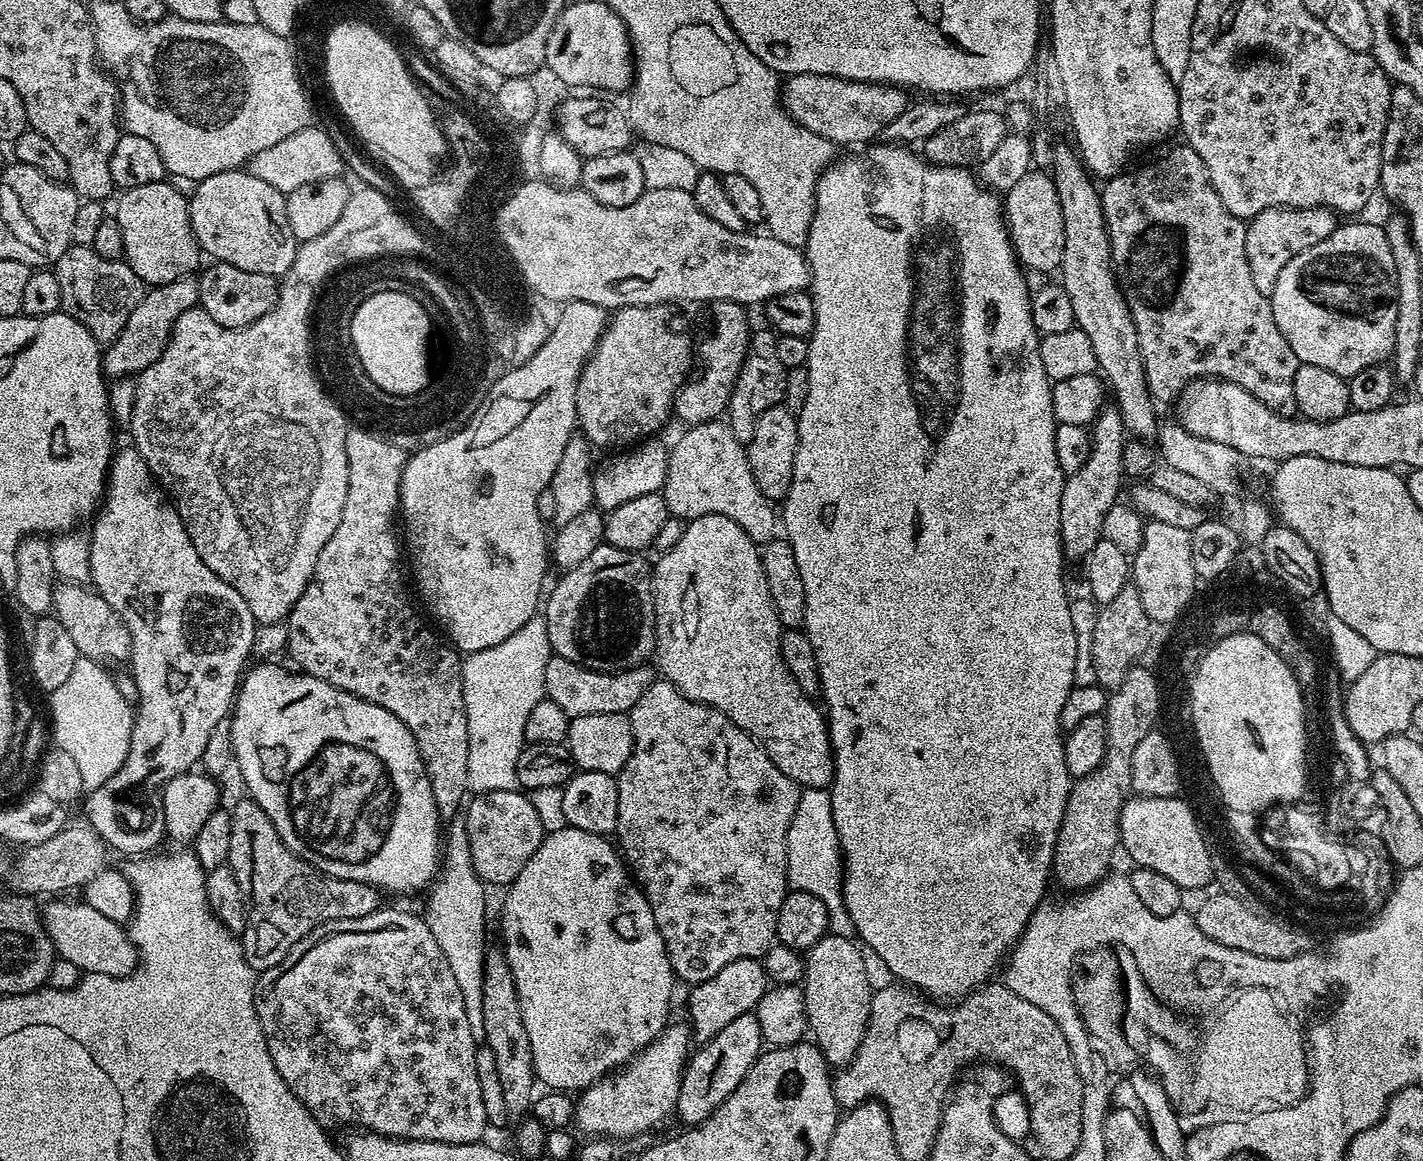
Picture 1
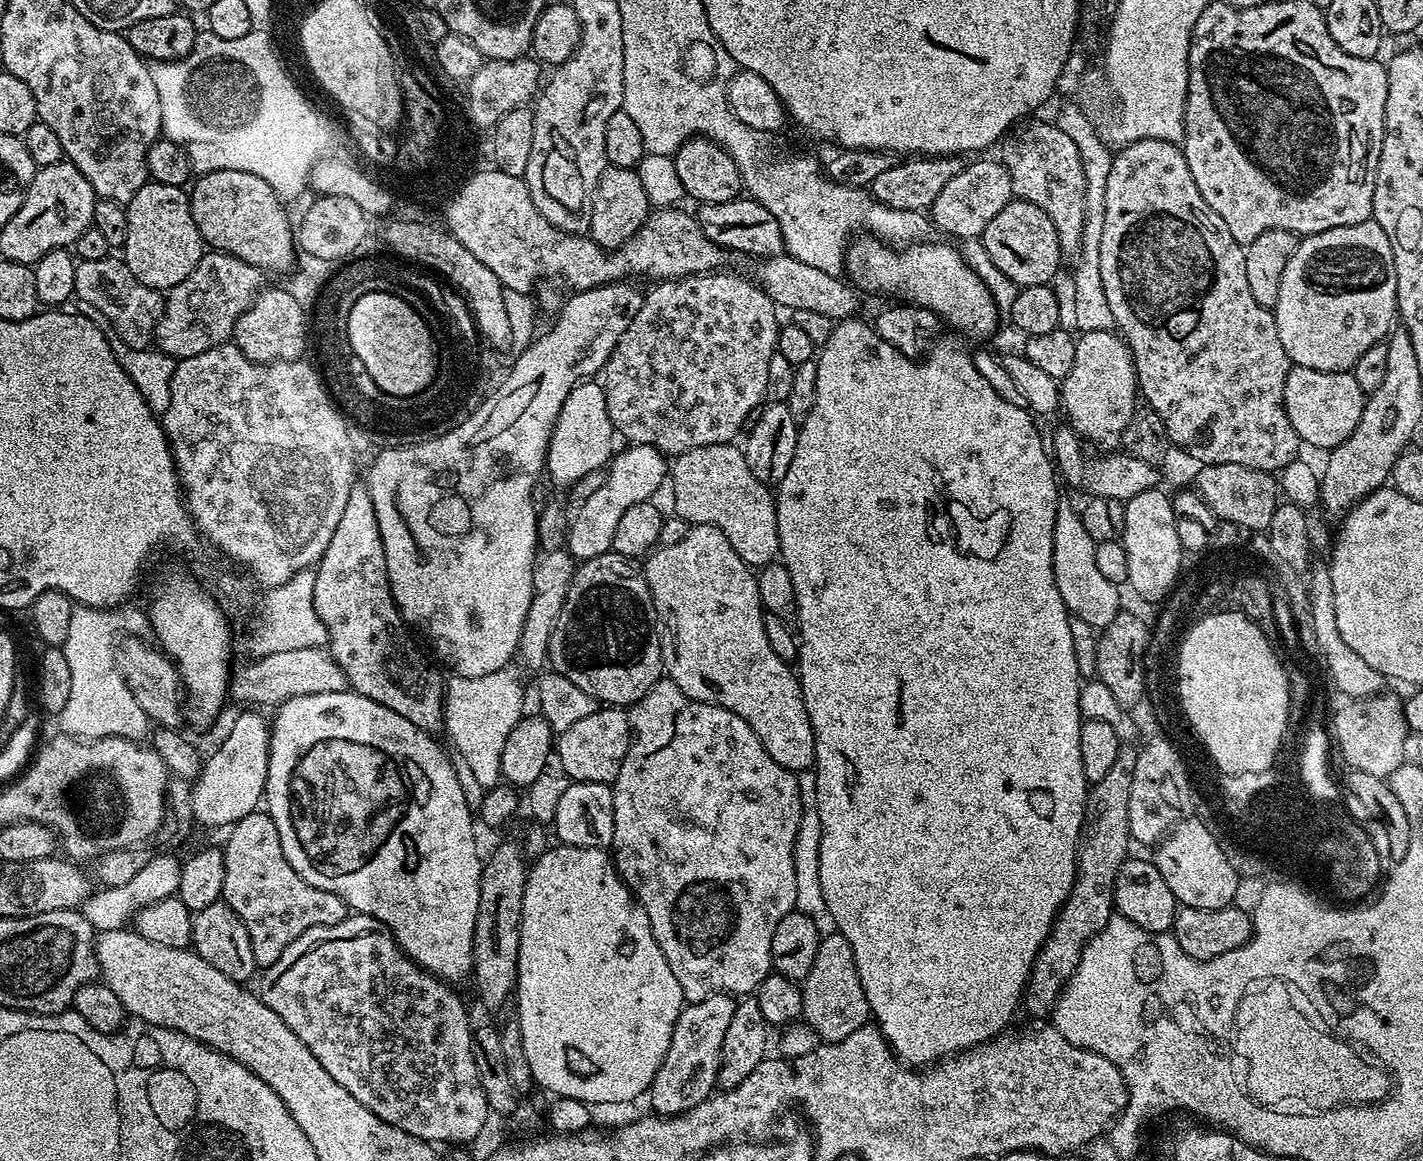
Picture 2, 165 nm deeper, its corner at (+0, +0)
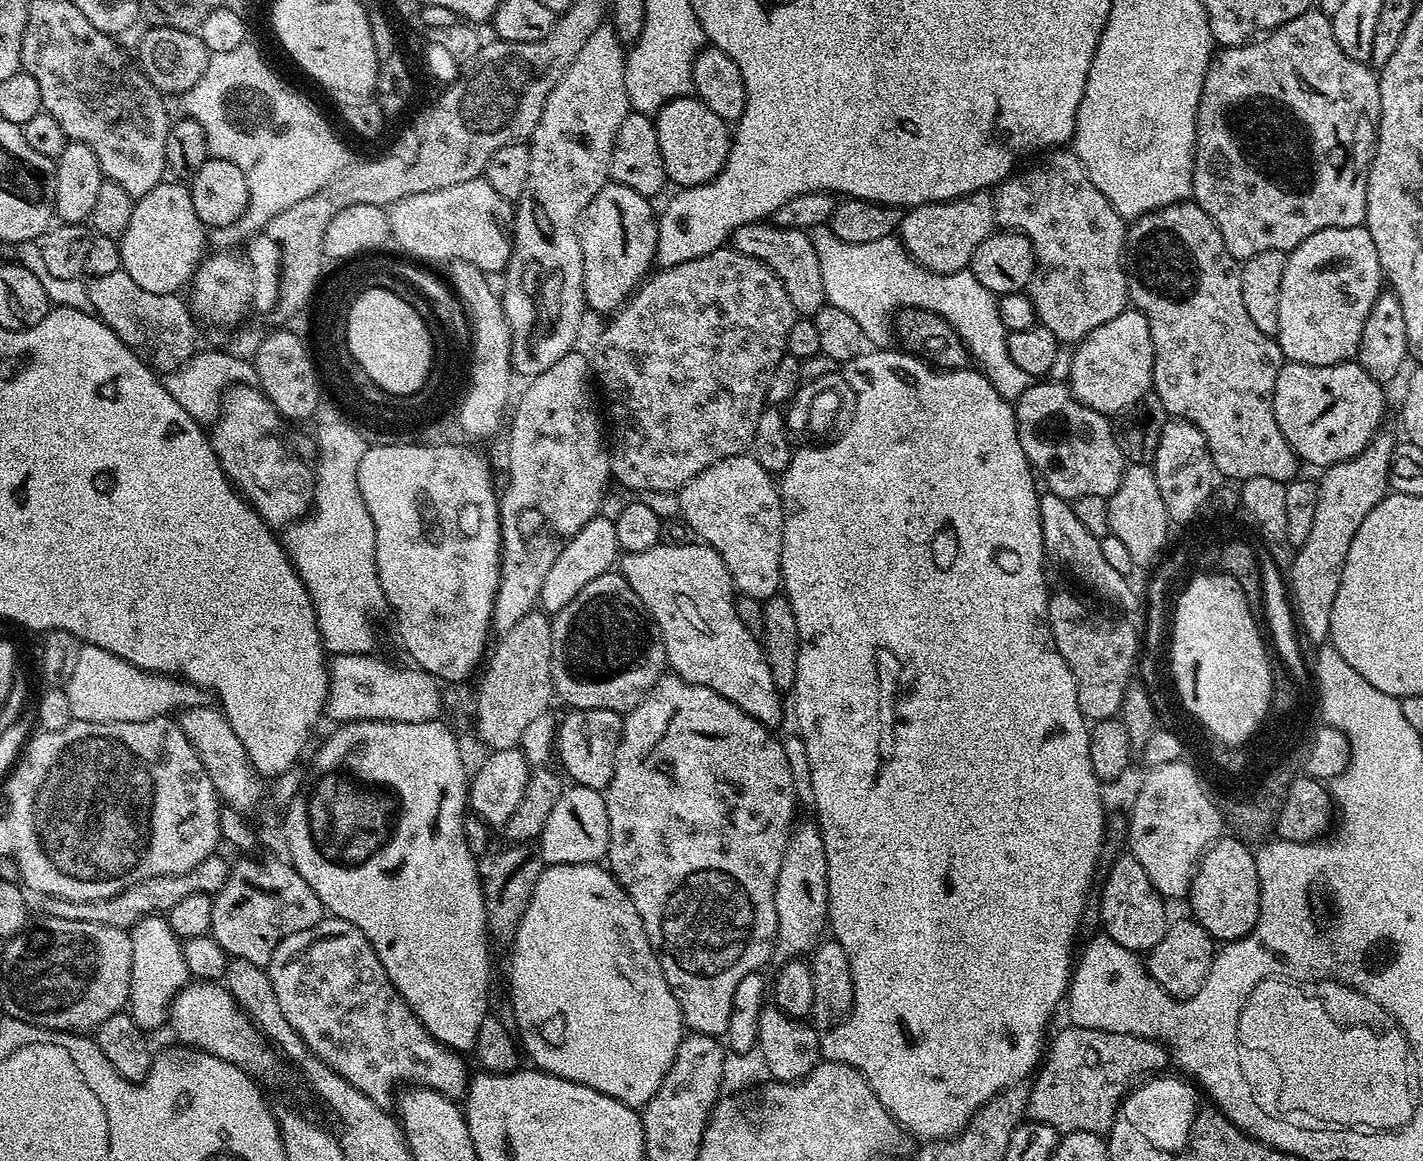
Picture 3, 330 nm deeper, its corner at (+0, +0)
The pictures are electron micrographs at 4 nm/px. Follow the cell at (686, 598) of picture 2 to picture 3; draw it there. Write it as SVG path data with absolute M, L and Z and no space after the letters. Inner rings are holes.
M697 542L686 546L666 546L659 543L650 550L629 552L618 560L620 575L630 582L630 590L642 598L642 606L648 608L649 614L660 629L660 637L668 655L668 668L686 682L706 686L722 698L730 698L746 714L753 716L760 724L770 730L784 720L784 704L780 701L781 689L770 674L770 666L764 660L761 641L738 618L736 609L737 591L732 587L732 579L722 562L722 558L709 544Z

